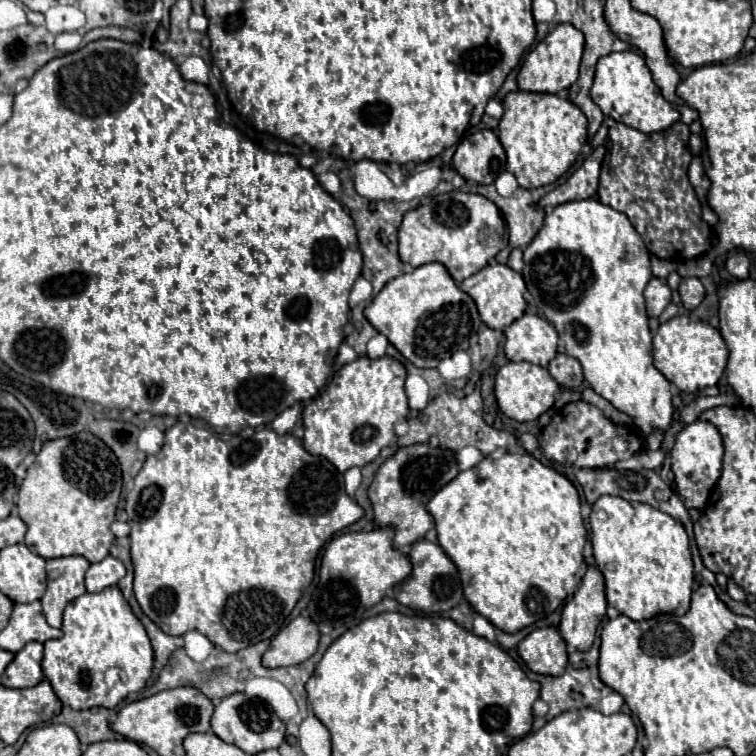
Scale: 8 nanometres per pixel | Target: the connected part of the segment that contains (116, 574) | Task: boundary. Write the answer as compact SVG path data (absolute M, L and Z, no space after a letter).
M106 556L102 562L92 564L90 570L86 572L86 590L100 592L108 586L114 586L120 578L124 578L124 574L126 574L124 564L114 556Z

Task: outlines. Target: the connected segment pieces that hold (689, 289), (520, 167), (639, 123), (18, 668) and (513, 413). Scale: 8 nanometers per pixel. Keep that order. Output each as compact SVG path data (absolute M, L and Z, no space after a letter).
M682 278L680 282L680 296L686 310L694 310L706 296L706 288L698 278Z
M516 90L504 98L504 116L498 126L498 138L506 150L506 170L512 172L522 188L554 184L576 162L582 144L588 140L588 122L582 110L568 98L556 94L538 94Z
M632 50L612 52L598 60L590 96L600 106L604 116L614 118L616 122L624 122L626 126L632 126L646 134L662 132L680 118L680 114L670 106L670 102L660 96L660 90L654 84L644 58Z
M40 642L26 644L20 652L16 652L14 660L8 664L2 674L2 684L6 688L30 688L44 680L40 662L42 662L44 646Z
M508 362L504 364L498 374L496 374L496 402L500 406L500 410L518 422L528 422L528 420L536 420L540 414L544 414L546 410L550 410L554 406L554 396L560 390L560 386L554 382L554 378L550 376L550 372L542 366L530 364L530 362Z

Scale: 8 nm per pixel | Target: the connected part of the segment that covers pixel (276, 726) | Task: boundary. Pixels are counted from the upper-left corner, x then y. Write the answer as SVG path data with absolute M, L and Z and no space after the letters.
M234 692L234 694L226 696L216 706L214 716L212 716L212 732L218 738L222 738L224 742L234 744L248 754L258 754L262 750L278 748L286 738L286 726L278 718L278 714L274 710L270 710L260 698L252 698L242 692Z

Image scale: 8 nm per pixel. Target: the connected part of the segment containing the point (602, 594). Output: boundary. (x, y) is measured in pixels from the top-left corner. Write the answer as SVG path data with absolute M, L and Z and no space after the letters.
M588 566L574 596L566 602L560 620L560 634L570 648L588 650L594 642L596 628L606 616L606 586L598 566Z

